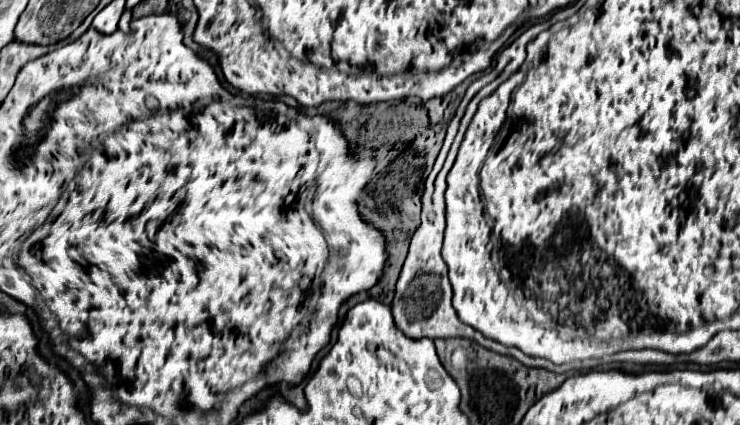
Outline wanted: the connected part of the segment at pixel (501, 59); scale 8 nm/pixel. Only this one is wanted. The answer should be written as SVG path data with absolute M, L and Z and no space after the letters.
M550 19L543 20L535 25L532 25L521 36L514 40L511 44L503 49L496 57L496 65L493 69L504 69L499 76L483 87L476 96L476 111L481 100L492 94L510 75L518 70L526 60L526 46L528 42L536 38L542 31L547 30L551 26Z

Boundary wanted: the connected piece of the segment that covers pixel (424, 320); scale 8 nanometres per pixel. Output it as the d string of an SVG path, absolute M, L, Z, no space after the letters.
M456 142L456 150L440 150L438 160L434 164L434 172L430 174L428 186L422 194L422 224L418 226L418 230L412 236L410 242L410 250L406 256L406 262L402 266L400 278L396 282L396 296L392 302L392 314L394 314L394 322L396 326L410 338L452 338L452 336L460 336L460 338L474 338L478 344L482 344L488 350L494 350L498 354L510 354L514 358L518 358L522 364L526 366L534 366L534 368L546 368L556 372L558 366L554 366L552 362L546 362L544 358L530 358L528 354L524 356L522 350L514 348L514 346L504 346L500 342L494 342L490 338L486 338L482 332L474 330L472 326L460 322L454 306L452 306L452 286L448 282L448 270L446 270L446 262L442 258L442 238L444 238L444 228L446 228L445 218L445 199L444 192L446 190L446 177L452 168L460 144Z

